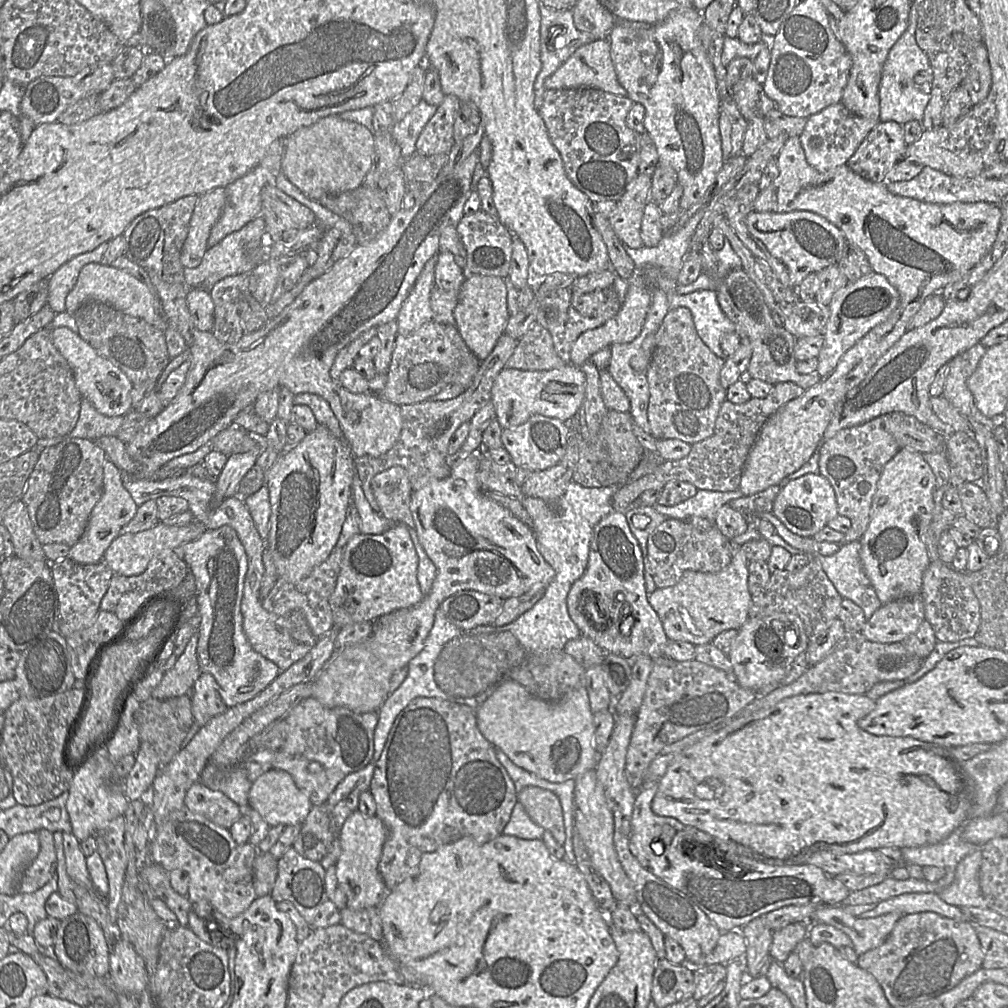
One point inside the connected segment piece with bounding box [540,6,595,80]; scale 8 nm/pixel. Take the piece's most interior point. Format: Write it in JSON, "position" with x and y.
{"position":[559,38]}

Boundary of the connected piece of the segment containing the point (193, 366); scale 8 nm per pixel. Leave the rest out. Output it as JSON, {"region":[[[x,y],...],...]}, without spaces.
{"region":[[[479,148],[473,152],[467,159],[456,166],[447,174],[439,174],[437,179],[429,183],[428,187],[421,193],[418,201],[414,207],[410,209],[401,209],[395,215],[392,216],[391,221],[387,227],[372,241],[367,243],[356,244],[353,250],[346,255],[344,258],[336,261],[332,267],[319,276],[318,278],[312,280],[303,291],[297,296],[297,298],[287,306],[281,313],[273,318],[267,318],[265,324],[258,331],[244,334],[242,338],[236,343],[222,343],[215,338],[215,336],[210,331],[199,331],[195,328],[191,316],[188,312],[187,305],[185,305],[185,310],[178,310],[179,314],[175,316],[172,323],[176,325],[176,329],[184,338],[190,354],[190,368],[186,376],[186,380],[182,388],[179,390],[175,398],[162,409],[162,411],[155,417],[150,418],[143,429],[128,443],[126,443],[126,452],[128,455],[137,463],[140,468],[139,476],[140,478],[150,478],[154,475],[160,468],[167,464],[170,460],[175,457],[179,457],[185,454],[195,452],[197,449],[203,445],[209,443],[215,436],[220,432],[231,426],[234,418],[245,408],[253,405],[258,398],[258,396],[266,391],[274,389],[287,389],[294,395],[300,393],[311,393],[322,397],[326,400],[336,418],[341,424],[343,429],[346,442],[349,444],[354,457],[362,456],[374,456],[377,457],[384,454],[390,450],[397,442],[402,427],[403,421],[400,413],[401,407],[392,402],[386,401],[378,397],[373,393],[364,394],[353,394],[346,390],[338,381],[331,377],[330,370],[335,362],[338,353],[344,349],[349,343],[355,340],[362,333],[368,331],[370,328],[379,327],[397,318],[401,306],[408,297],[411,289],[413,288],[417,278],[422,272],[426,262],[434,255],[439,254],[439,239],[441,232],[448,226],[454,226],[456,228],[460,220],[465,216],[463,212],[464,205],[472,192],[473,187],[473,174],[476,166],[480,164],[480,150]]]}

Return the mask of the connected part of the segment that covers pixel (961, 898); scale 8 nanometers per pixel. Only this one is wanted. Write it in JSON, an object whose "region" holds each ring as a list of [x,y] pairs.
{"region":[[[980,849],[959,862],[953,882],[939,892],[938,896],[948,904],[965,907],[988,907],[979,883],[982,862]]]}

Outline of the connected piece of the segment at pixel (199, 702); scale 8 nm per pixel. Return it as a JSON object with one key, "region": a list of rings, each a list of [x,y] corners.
{"region":[[[201,673],[188,695],[191,697],[194,721],[199,726],[207,724],[228,709],[216,680],[208,673]]]}

